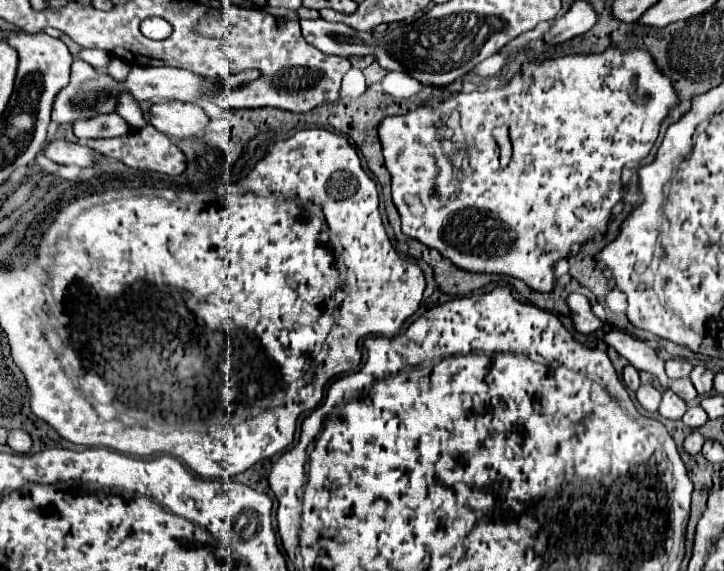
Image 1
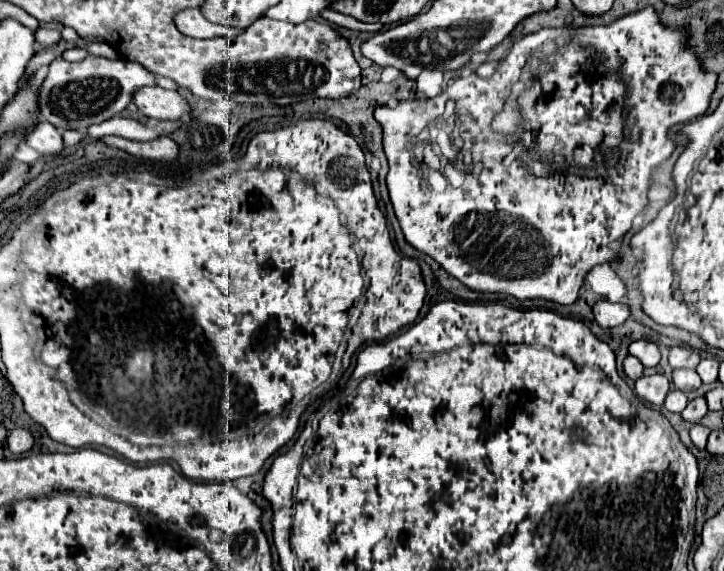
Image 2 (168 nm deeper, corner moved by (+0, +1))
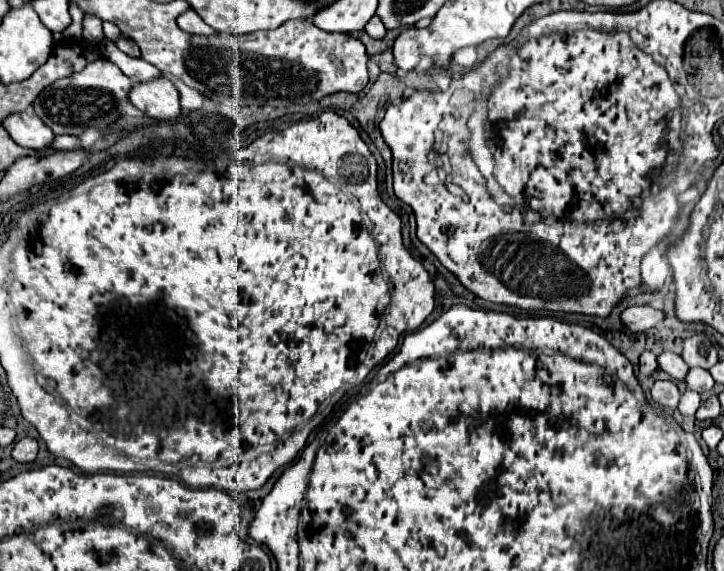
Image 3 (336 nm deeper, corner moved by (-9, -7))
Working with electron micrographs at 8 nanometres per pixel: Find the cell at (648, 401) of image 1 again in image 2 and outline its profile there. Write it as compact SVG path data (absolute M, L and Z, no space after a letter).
M654 374L654 376L642 376L638 382L636 382L636 394L654 404L654 406L662 406L664 404L664 398L670 390L670 380L662 374Z

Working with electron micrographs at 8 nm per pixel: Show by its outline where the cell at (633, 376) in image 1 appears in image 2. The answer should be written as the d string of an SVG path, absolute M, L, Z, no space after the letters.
M628 356L624 360L624 372L626 372L626 376L630 380L638 380L642 376L642 370L644 370L644 366L642 366L642 362L636 356Z

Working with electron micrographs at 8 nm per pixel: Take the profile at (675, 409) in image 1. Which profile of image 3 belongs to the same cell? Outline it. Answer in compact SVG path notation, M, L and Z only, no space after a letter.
M687 390L687 392L681 396L679 412L681 412L683 416L695 416L695 412L697 412L699 404L701 404L699 394L697 394L697 392L693 392L693 390Z

